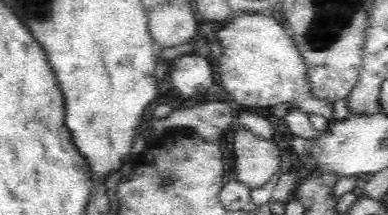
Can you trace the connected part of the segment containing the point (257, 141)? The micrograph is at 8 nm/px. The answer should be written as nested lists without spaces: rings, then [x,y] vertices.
[[[246,127],[235,131],[235,179],[250,190],[267,185],[279,169],[280,156],[277,144],[257,137]]]

